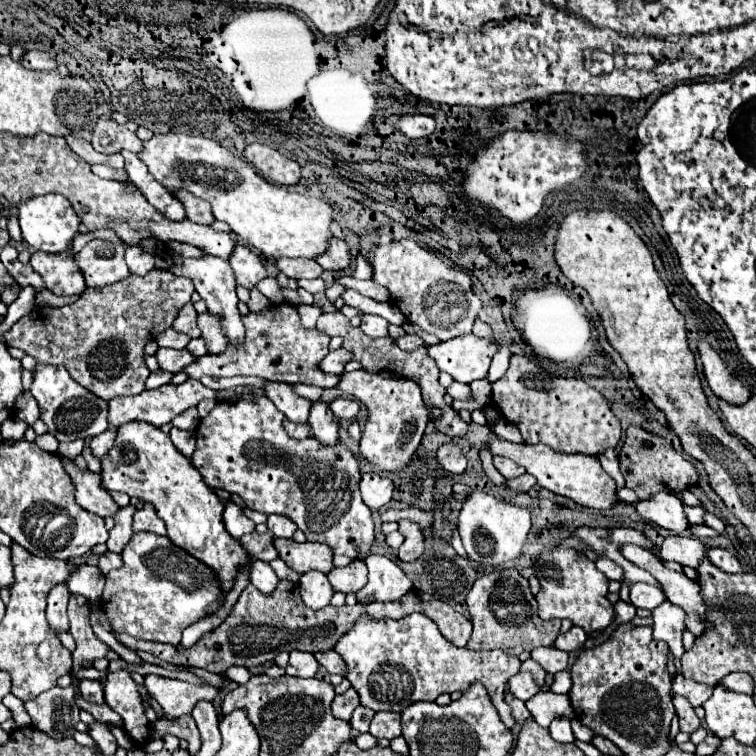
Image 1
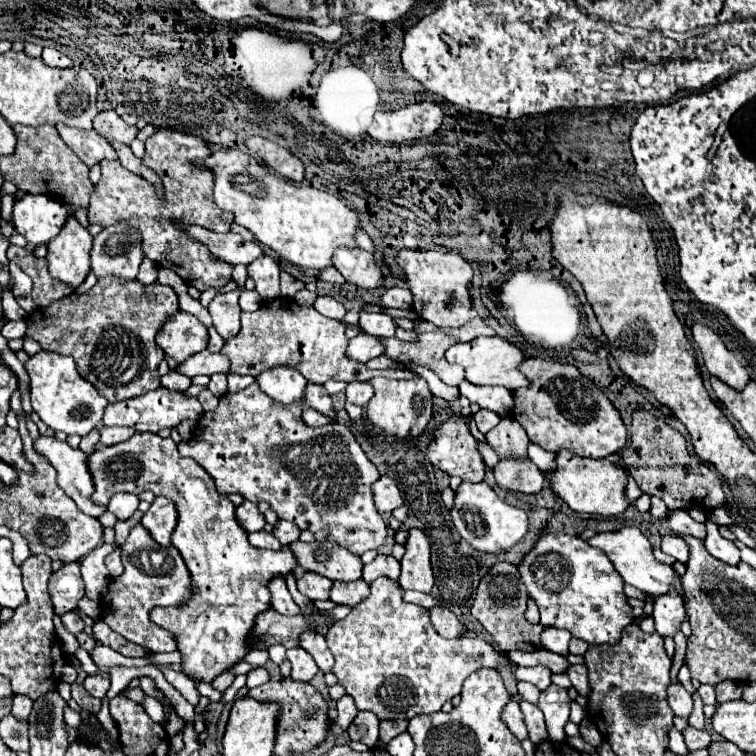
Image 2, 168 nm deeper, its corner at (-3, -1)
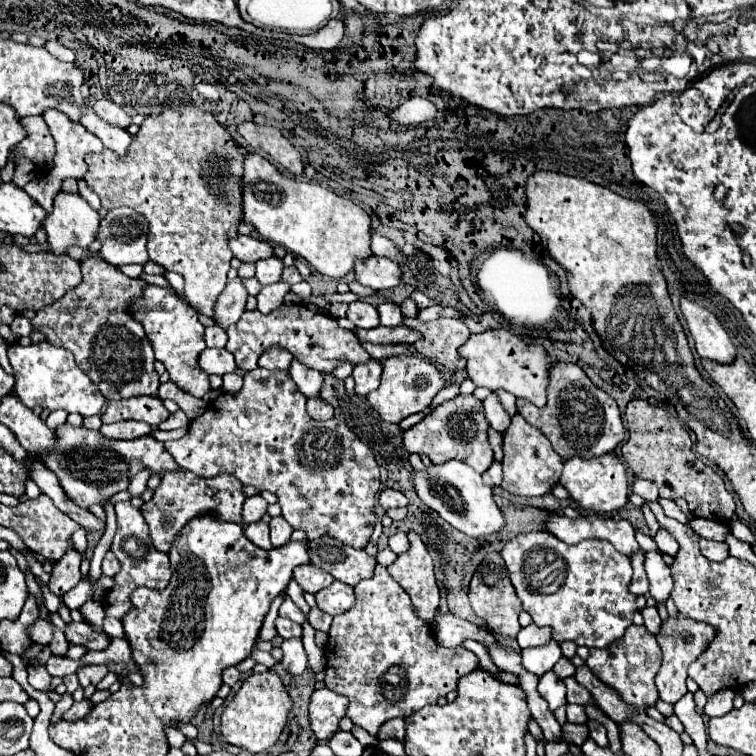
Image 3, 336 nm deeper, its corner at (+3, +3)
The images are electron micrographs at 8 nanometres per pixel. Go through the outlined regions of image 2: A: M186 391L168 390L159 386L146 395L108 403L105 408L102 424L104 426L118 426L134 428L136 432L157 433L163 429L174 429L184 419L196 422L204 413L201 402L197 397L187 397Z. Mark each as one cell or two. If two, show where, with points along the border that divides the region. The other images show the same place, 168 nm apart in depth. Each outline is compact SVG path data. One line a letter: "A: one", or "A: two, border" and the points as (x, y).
A: one

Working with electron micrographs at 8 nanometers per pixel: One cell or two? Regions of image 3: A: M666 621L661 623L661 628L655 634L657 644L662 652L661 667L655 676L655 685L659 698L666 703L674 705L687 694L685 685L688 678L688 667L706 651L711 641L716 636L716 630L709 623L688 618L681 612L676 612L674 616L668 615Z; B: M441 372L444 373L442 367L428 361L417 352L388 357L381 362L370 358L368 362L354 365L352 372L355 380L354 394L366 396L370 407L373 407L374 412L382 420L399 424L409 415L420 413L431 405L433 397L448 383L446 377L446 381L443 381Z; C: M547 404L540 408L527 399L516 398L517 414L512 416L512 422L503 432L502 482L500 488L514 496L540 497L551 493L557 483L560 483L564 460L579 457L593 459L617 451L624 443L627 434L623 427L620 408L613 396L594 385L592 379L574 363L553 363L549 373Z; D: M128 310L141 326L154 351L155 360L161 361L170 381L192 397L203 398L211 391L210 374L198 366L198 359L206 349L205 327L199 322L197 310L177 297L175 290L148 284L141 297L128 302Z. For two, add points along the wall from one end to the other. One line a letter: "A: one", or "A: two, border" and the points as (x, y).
A: one
B: two, border (381, 362), (379, 384), (366, 396)
C: two, border (517, 414), (520, 414), (540, 430), (563, 460)
D: one

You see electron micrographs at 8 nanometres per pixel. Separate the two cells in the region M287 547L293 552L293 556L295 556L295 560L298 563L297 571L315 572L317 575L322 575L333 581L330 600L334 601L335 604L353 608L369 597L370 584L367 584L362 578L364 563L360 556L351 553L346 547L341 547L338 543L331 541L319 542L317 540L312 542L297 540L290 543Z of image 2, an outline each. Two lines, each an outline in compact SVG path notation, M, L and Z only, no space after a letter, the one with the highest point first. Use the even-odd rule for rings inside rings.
M297 540L287 547L295 556L299 572L315 572L333 582L362 578L364 563L360 556L338 543Z
M363 578L353 581L335 581L331 586L330 600L342 606L355 607L370 595L370 584Z

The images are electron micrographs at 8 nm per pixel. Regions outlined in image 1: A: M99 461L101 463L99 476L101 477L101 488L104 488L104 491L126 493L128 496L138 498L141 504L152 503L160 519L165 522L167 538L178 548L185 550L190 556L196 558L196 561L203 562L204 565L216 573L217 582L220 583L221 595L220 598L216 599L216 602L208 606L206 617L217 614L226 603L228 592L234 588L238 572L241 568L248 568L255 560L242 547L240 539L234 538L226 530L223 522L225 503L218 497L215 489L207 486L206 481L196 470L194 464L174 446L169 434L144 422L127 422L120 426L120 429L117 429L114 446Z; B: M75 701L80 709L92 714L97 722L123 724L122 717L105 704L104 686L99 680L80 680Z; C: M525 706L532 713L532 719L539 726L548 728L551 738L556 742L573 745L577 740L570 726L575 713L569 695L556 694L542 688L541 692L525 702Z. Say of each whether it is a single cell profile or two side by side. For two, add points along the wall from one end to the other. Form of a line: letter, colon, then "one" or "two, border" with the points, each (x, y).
A: one
B: two, border (79, 692), (87, 701), (104, 704)
C: two, border (570, 719), (565, 715), (557, 714), (551, 720), (548, 727)

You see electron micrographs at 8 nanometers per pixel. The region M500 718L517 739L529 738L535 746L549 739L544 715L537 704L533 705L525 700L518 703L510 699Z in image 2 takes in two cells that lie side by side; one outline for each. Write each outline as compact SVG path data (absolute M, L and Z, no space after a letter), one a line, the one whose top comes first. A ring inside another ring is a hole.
M510 699L510 701L506 703L506 706L504 706L500 718L517 739L528 739L528 732L524 722L523 712L521 711L517 701Z
M522 700L519 703L520 709L523 712L524 722L528 732L528 738L536 745L549 739L546 729L546 722L542 711L536 705Z

